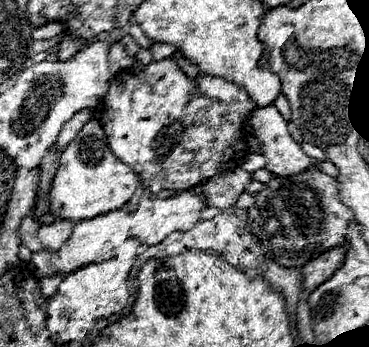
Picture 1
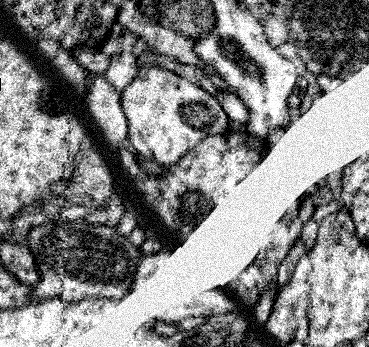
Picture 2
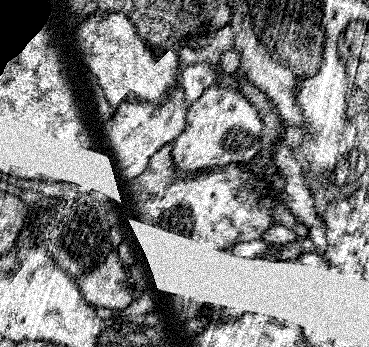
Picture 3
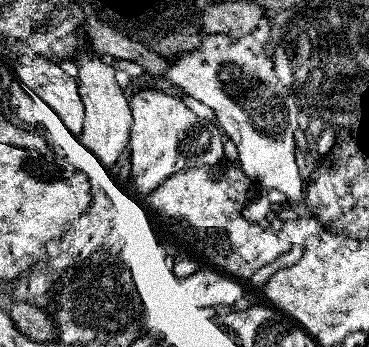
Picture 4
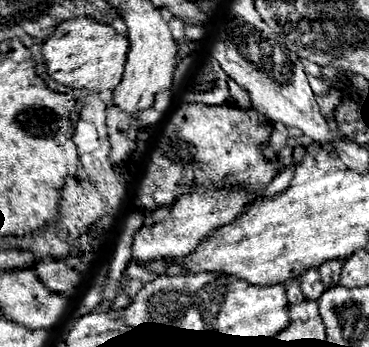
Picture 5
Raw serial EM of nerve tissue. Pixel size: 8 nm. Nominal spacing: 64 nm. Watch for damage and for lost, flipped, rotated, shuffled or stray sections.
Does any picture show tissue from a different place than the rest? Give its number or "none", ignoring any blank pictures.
none

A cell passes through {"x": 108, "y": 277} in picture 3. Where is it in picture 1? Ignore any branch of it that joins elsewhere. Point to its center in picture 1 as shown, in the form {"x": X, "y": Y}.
{"x": 285, "y": 156}

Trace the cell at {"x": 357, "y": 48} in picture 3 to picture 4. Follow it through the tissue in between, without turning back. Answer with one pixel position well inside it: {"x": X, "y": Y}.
{"x": 237, "y": 17}

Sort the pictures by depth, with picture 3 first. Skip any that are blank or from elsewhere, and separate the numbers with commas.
3, 2, 1, 4, 5

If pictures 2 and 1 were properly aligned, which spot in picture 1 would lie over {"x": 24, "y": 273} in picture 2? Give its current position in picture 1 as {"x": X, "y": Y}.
{"x": 336, "y": 264}

